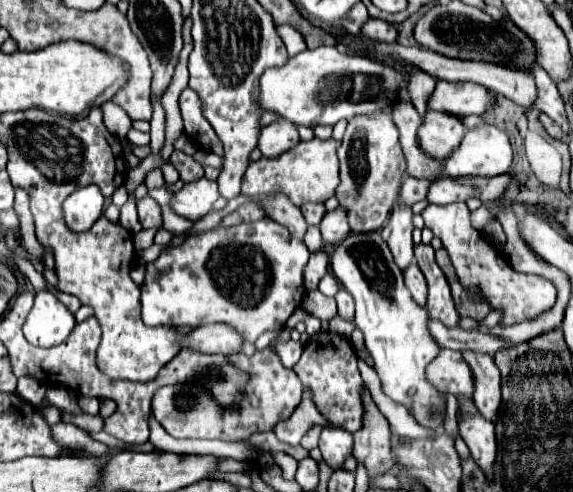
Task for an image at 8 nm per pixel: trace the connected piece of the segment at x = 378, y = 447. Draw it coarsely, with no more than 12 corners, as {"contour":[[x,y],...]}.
{"contour":[[368,387],[354,457],[368,473],[392,467],[392,433]]}

